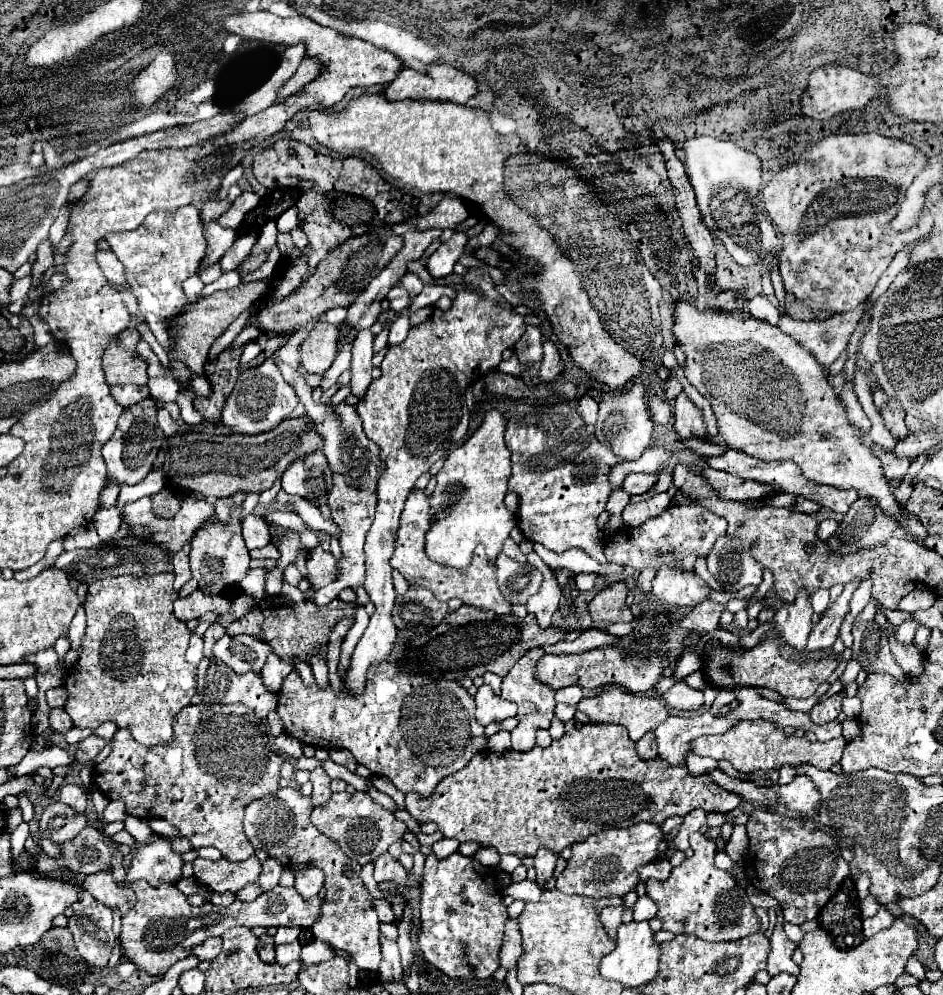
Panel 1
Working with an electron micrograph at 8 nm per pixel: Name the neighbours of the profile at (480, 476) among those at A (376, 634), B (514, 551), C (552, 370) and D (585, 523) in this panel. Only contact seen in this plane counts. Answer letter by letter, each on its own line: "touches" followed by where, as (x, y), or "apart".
A: touches (451, 448)
B: touches (503, 543)
C: apart
D: touches (509, 452)

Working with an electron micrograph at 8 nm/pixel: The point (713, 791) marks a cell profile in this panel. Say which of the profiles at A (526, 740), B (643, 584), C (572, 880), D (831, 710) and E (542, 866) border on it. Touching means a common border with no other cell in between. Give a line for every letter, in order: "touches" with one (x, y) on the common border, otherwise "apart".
A: touches (522, 751)
B: apart
C: touches (616, 827)
D: apart
E: touches (547, 848)

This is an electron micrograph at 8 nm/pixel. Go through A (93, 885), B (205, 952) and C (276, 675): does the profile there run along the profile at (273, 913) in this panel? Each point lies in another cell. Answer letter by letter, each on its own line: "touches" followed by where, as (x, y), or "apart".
A: touches (136, 900)
B: touches (203, 941)
C: apart

